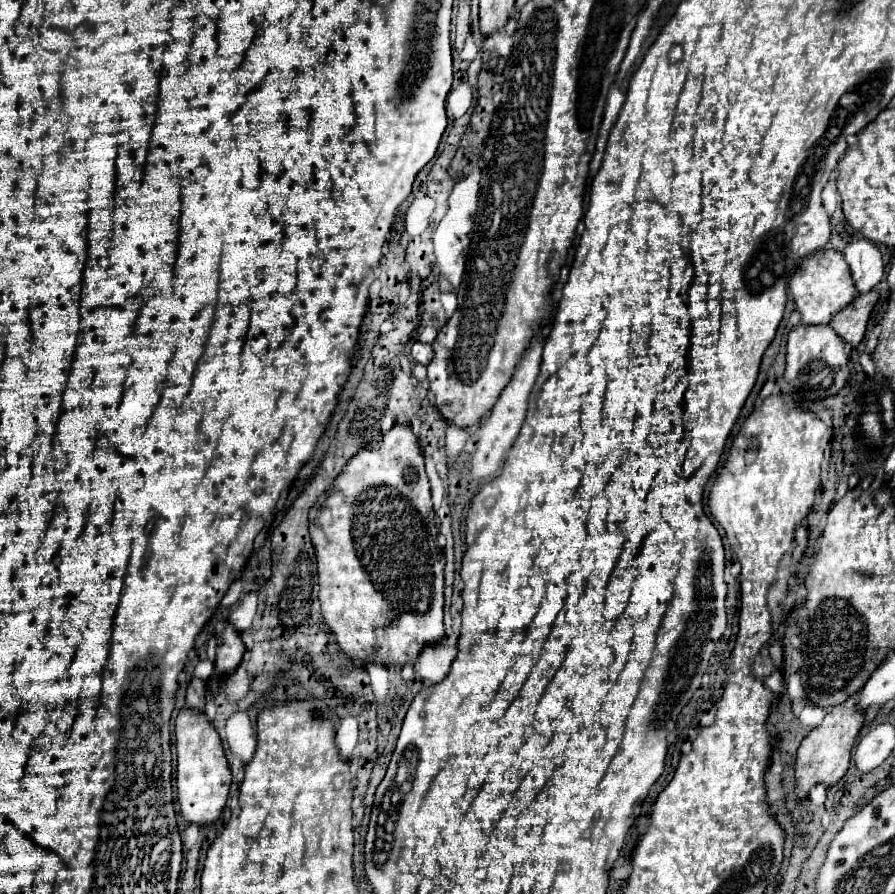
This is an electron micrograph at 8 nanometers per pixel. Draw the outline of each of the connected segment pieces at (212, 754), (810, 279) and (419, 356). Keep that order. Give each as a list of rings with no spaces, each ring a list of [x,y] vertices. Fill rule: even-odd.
[[[181,708],[175,720],[177,736],[177,796],[181,816],[187,822],[209,824],[219,818],[225,808],[229,786],[231,786],[231,768],[221,744],[221,738],[203,712],[193,712],[193,708]]]
[[[819,250],[817,254],[807,256],[791,276],[789,288],[803,324],[829,324],[831,316],[843,310],[857,296],[853,280],[849,280],[849,266],[837,250]]]
[[[415,342],[415,344],[413,344],[413,348],[411,348],[411,356],[413,356],[413,360],[415,360],[415,362],[419,362],[419,364],[427,366],[427,364],[431,362],[431,358],[433,358],[433,348],[431,348],[431,344]]]

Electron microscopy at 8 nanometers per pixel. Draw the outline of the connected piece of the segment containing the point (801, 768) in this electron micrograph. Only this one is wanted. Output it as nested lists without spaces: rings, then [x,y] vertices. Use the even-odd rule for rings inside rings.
[[[855,700],[841,706],[833,706],[829,714],[825,716],[823,724],[813,728],[805,740],[801,742],[797,750],[797,764],[795,764],[795,796],[797,800],[805,800],[809,796],[809,790],[817,784],[823,786],[835,786],[847,772],[849,760],[851,760],[851,748],[855,744],[855,738],[863,726],[863,712],[857,712]]]

